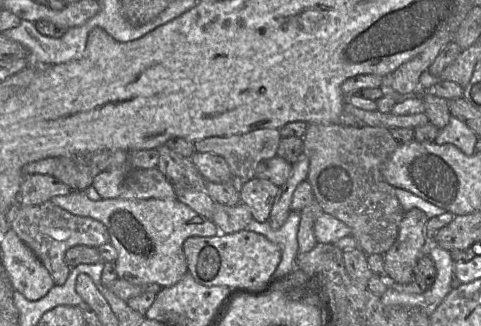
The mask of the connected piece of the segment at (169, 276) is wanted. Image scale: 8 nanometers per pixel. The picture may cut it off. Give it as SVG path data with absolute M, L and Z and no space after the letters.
M72 191L66 196L55 196L50 201L73 215L93 218L107 228L110 243L118 252L115 262L118 278L132 284L155 283L161 288L175 285L188 272L184 241L191 236L213 237L220 233L212 220L178 199L111 198L93 201L85 191Z

